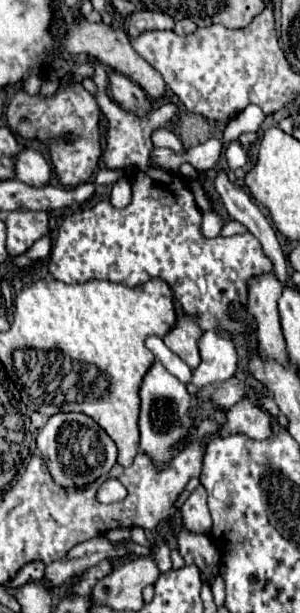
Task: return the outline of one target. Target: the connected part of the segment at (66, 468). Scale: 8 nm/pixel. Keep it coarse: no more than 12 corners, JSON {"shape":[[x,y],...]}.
{"shape":[[83,413],[37,433],[53,481],[87,487],[115,465],[113,439]]}

